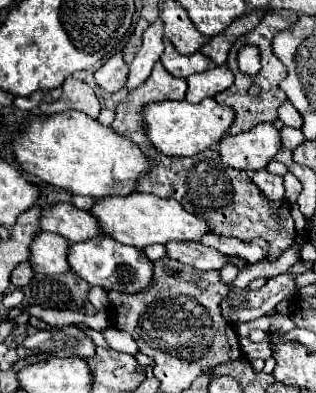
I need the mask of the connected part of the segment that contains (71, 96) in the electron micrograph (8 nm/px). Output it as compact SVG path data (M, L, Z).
M67 78L63 82L63 94L59 100L51 104L41 104L39 106L41 114L59 114L65 110L79 110L89 116L99 116L99 100L93 92L91 86L87 86L83 80Z

